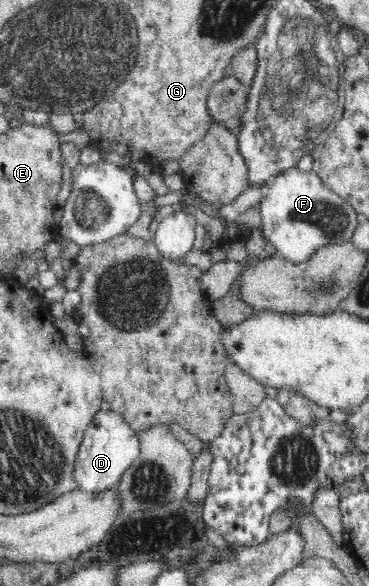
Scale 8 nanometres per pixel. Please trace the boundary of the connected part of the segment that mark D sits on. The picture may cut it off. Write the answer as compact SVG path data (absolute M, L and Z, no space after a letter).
M99 410L85 430L83 441L75 461L75 478L79 488L91 492L100 492L107 488L115 488L121 476L140 456L140 441L138 432L129 422L115 410Z

